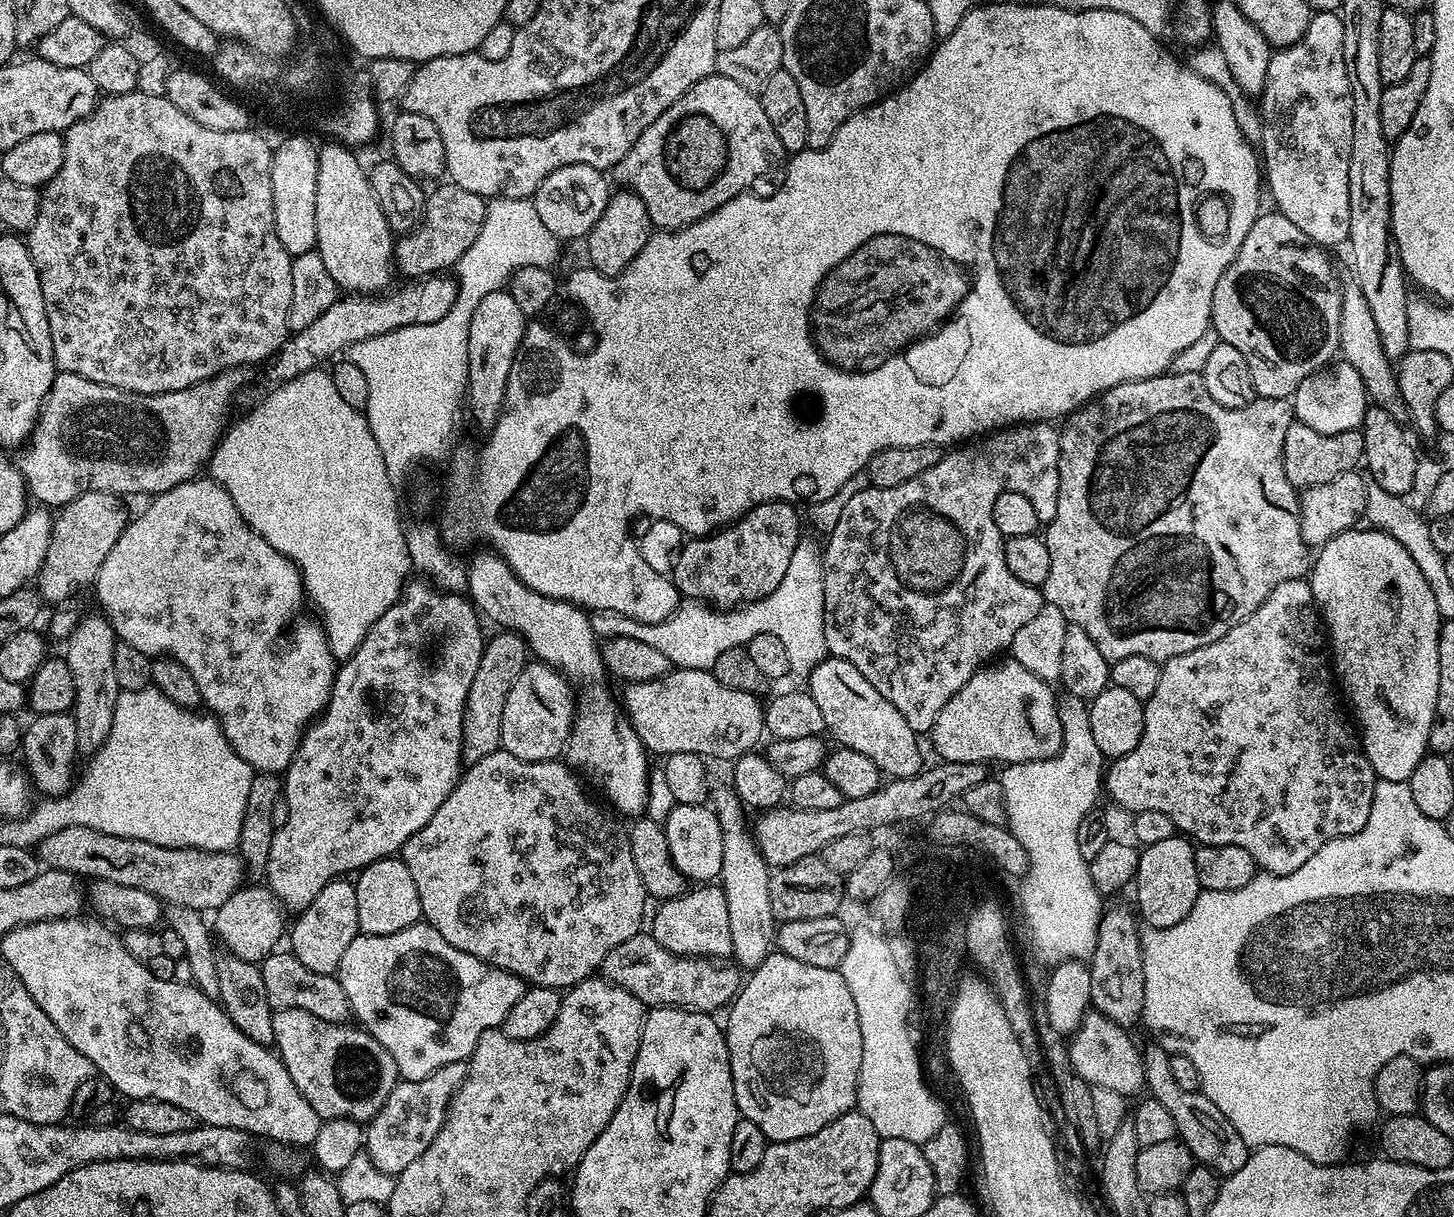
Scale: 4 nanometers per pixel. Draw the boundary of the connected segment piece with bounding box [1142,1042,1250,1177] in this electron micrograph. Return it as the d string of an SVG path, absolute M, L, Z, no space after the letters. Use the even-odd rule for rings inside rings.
M1152 1042L1142 1052L1144 1058L1144 1086L1151 1099L1162 1102L1166 1110L1174 1117L1174 1126L1178 1139L1190 1150L1193 1161L1197 1165L1211 1168L1221 1177L1234 1174L1234 1170L1242 1170L1246 1166L1246 1158L1250 1151L1248 1144L1238 1138L1238 1130L1226 1122L1226 1114L1210 1102L1201 1091L1186 1090L1178 1086L1174 1074L1170 1074L1170 1053L1158 1042Z

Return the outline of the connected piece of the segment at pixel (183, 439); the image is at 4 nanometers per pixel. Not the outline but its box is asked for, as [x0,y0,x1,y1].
[18,366,253,506]

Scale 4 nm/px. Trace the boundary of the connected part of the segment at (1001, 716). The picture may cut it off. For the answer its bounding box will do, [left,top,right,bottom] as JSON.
[930,658,1064,765]

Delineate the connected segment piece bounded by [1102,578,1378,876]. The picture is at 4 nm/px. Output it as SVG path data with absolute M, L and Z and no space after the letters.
M1301 578L1278 582L1278 586L1270 590L1266 602L1262 602L1262 606L1258 606L1246 619L1238 622L1238 626L1222 634L1218 642L1210 642L1210 646L1202 646L1198 650L1190 650L1186 654L1163 661L1158 687L1154 689L1150 699L1143 701L1142 738L1128 756L1115 757L1107 765L1103 787L1112 795L1113 802L1121 804L1128 814L1142 810L1162 810L1162 814L1166 814L1166 818L1174 822L1176 829L1197 845L1242 846L1242 850L1246 850L1250 858L1254 858L1257 869L1272 872L1276 876L1294 874L1294 870L1298 870L1298 866L1304 865L1308 859L1314 858L1314 854L1318 854L1318 850L1322 850L1326 842L1339 836L1358 834L1358 830L1366 826L1366 818L1370 818L1374 802L1378 777L1366 758L1357 729L1350 723L1347 715L1344 717L1340 713L1335 691L1337 689L1334 687L1334 672L1330 667L1330 652L1326 647L1326 628L1316 607L1309 581Z

